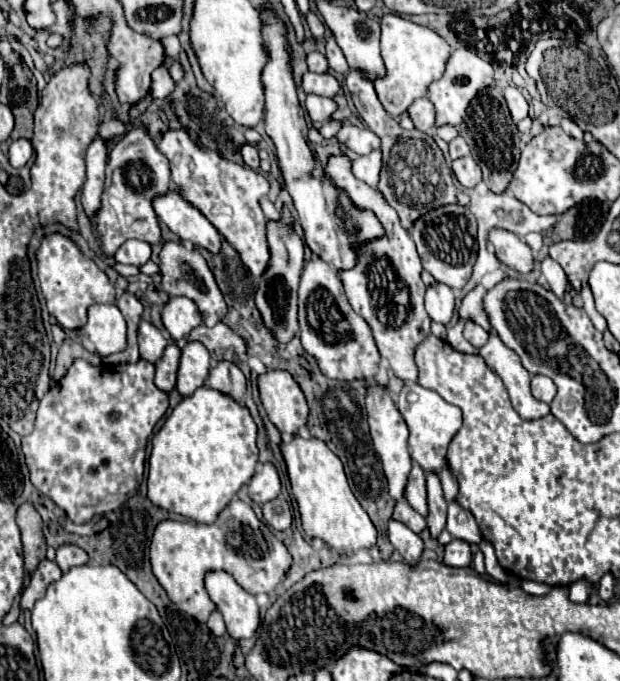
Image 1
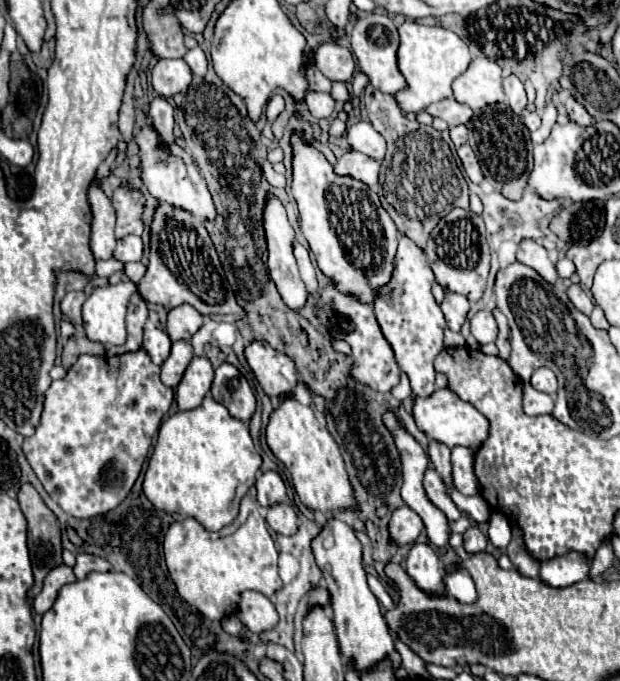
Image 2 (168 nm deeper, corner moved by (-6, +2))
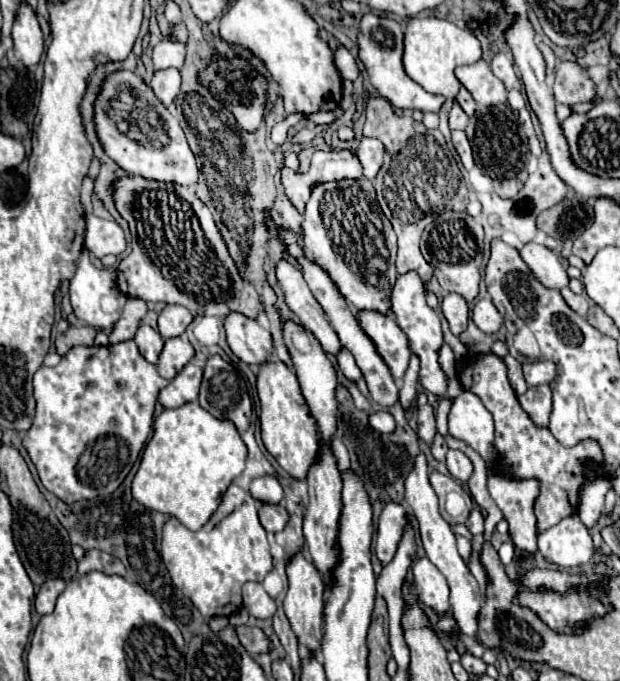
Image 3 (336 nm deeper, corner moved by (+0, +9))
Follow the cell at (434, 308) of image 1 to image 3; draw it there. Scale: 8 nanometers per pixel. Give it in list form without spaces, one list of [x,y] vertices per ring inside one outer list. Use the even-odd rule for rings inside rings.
[[[447,294],[441,302],[441,312],[449,322],[449,328],[455,336],[459,336],[467,328],[467,318],[469,318],[469,306],[463,296],[459,294]]]

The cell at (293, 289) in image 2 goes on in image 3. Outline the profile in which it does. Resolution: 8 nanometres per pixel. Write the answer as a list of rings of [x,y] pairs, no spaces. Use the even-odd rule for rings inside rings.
[[[281,258],[277,262],[275,274],[281,290],[285,292],[285,304],[299,318],[301,326],[313,332],[313,336],[319,340],[325,352],[337,354],[341,350],[341,342],[333,332],[331,324],[327,322],[323,308],[317,304],[317,300],[309,292],[309,286],[305,284],[301,270],[289,258]]]

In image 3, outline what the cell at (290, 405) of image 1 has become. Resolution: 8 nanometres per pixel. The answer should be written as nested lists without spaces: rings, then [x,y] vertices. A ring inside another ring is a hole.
[[[231,312],[225,318],[227,342],[233,354],[249,366],[261,366],[273,360],[271,332],[253,318]]]

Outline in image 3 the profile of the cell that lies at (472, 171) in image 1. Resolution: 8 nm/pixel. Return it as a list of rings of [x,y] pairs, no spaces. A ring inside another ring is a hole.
[[[455,130],[455,132],[451,132],[451,134],[453,134],[453,146],[455,146],[455,150],[457,150],[463,166],[465,166],[467,170],[473,168],[473,152],[471,152],[471,146],[469,146],[469,140],[467,140],[465,132]]]

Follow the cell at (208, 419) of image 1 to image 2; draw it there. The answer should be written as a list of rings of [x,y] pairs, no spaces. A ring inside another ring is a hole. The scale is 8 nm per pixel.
[[[205,395],[199,407],[191,411],[179,411],[161,425],[157,445],[145,469],[143,493],[157,509],[193,517],[207,531],[219,531],[221,527],[233,523],[233,519],[237,517],[239,501],[255,485],[255,475],[259,467],[261,467],[261,455],[255,451],[247,425],[239,419],[233,419],[229,411],[221,403],[217,403],[211,395]]]

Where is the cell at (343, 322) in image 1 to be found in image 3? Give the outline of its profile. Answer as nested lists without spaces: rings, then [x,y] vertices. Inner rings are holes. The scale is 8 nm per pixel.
[[[357,310],[355,316],[359,320],[361,330],[375,344],[377,354],[387,364],[391,376],[395,380],[403,380],[403,374],[409,366],[411,352],[405,334],[401,332],[401,328],[397,328],[393,316],[381,314],[377,310]]]

